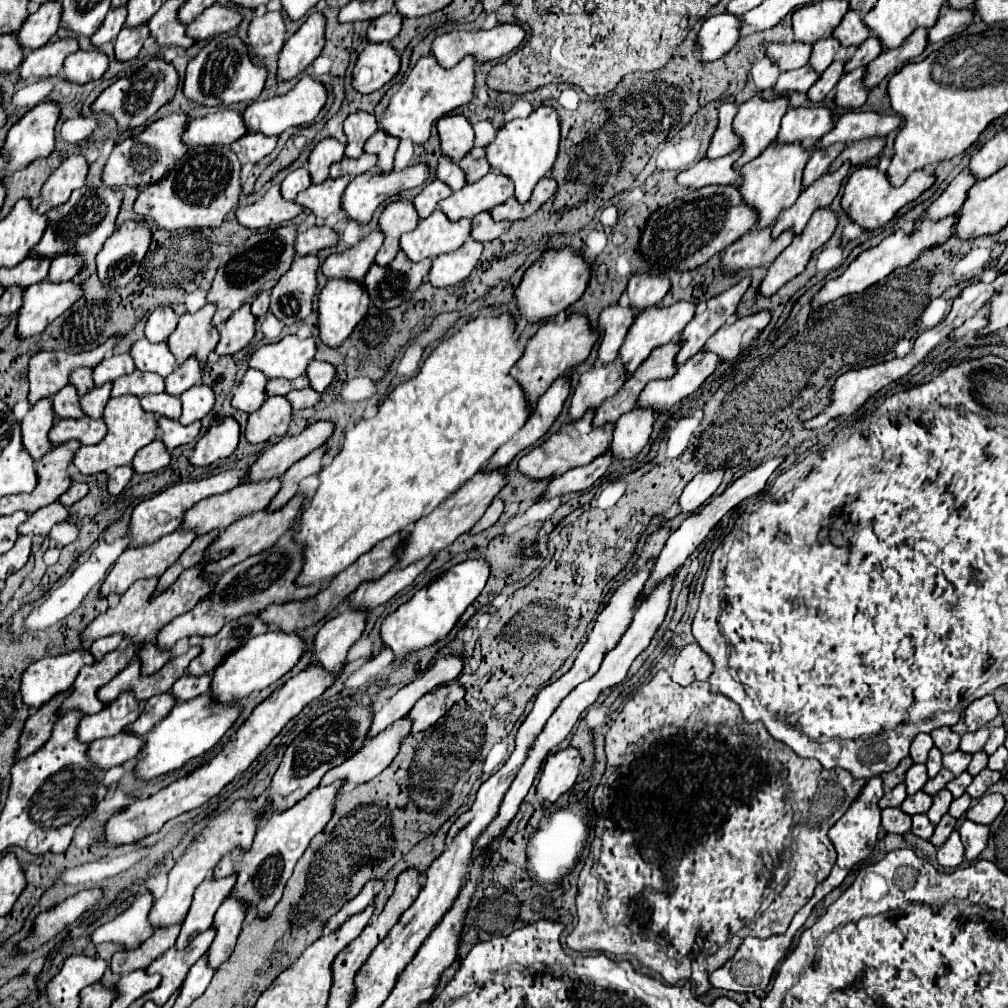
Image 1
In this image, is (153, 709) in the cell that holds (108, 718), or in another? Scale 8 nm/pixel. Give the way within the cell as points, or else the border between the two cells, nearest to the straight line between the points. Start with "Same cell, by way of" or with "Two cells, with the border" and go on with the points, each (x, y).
Two cells, with the border (127, 730), (127, 727), (130, 726), (130, 724), (136, 722), (136, 720), (138, 720), (138, 718), (140, 717), (141, 709), (143, 709), (142, 704)

